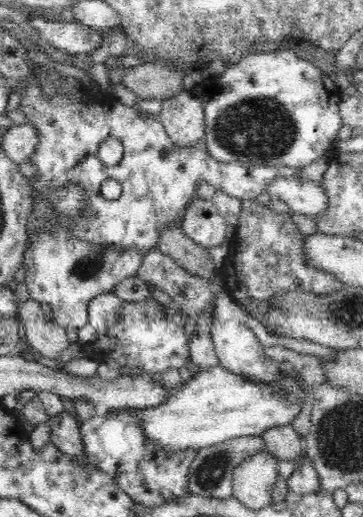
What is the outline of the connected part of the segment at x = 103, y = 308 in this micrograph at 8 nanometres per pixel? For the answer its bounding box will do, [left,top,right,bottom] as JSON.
[87,292,123,331]

